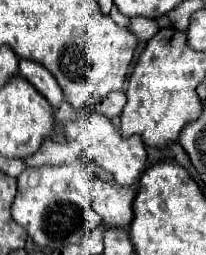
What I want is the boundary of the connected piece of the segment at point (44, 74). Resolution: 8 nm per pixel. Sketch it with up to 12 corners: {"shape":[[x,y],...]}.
{"shape":[[18,60],[24,76],[52,108],[58,108],[62,90],[56,78],[38,62]]}

